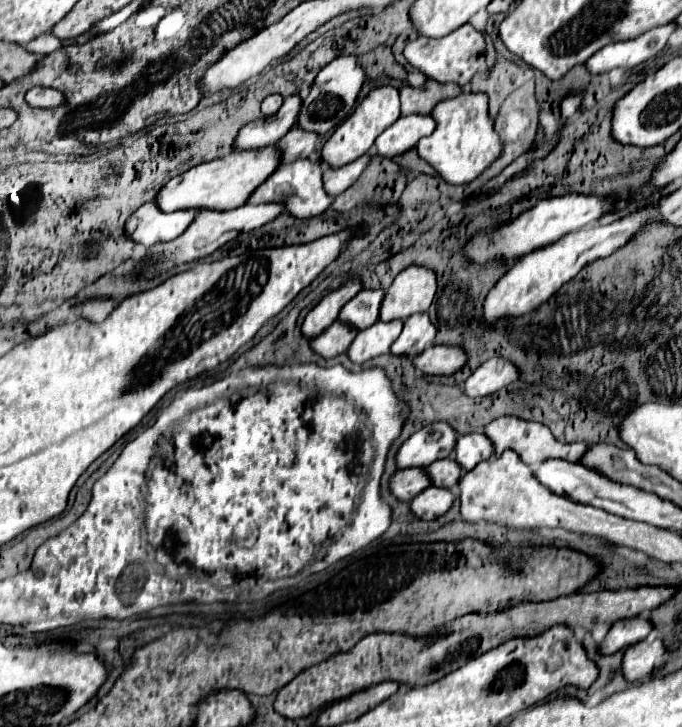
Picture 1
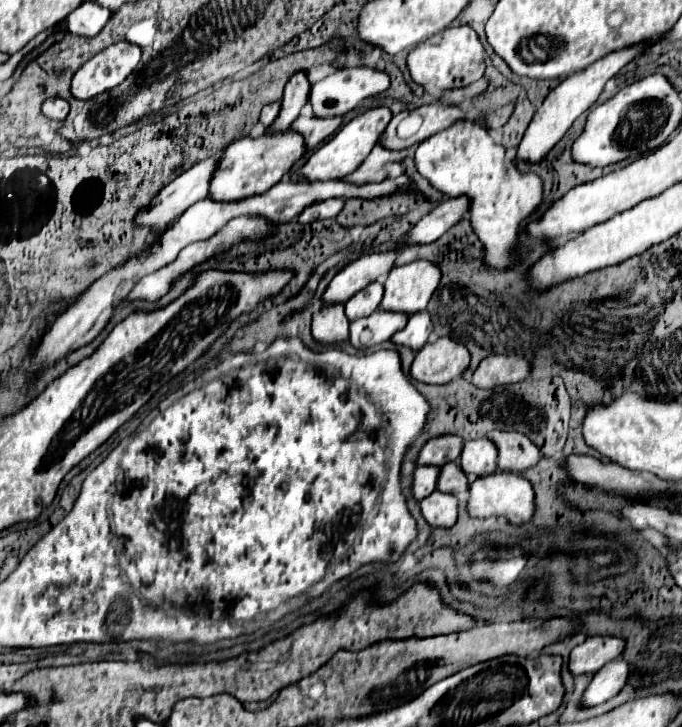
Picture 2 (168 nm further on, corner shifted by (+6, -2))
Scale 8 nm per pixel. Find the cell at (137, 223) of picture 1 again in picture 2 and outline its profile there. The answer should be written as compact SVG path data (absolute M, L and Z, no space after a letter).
M223 149L195 163L189 171L171 181L159 193L159 197L155 197L155 205L139 213L139 225L151 225L153 231L159 231L161 227L171 225L175 219L179 219L183 215L183 209L187 209L187 205L193 205L195 201L207 197L211 177L219 167L221 159L223 159Z

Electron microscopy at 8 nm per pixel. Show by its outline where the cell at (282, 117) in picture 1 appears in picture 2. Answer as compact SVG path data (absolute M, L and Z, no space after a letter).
M297 71L285 85L279 121L275 121L271 129L289 129L291 123L299 117L303 105L309 101L309 93L311 93L311 83L307 75L303 71Z

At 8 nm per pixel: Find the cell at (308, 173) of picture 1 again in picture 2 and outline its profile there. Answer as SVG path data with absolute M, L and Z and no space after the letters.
M331 199L331 201L323 201L319 205L311 205L311 209L305 209L299 215L299 223L313 223L319 219L335 219L341 213L343 205L345 205L343 199Z

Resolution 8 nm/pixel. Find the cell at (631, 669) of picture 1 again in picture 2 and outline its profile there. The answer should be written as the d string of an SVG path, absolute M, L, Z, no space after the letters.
M615 659L603 665L587 685L581 697L581 707L597 707L615 697L629 677L629 665L625 659Z

